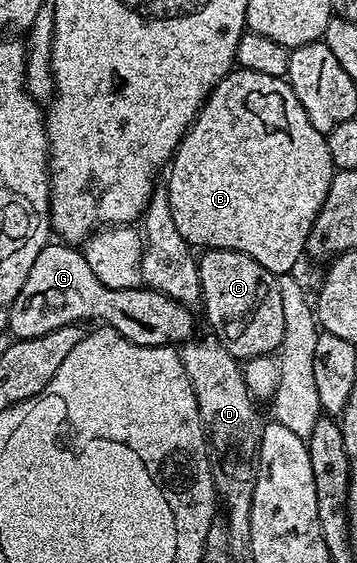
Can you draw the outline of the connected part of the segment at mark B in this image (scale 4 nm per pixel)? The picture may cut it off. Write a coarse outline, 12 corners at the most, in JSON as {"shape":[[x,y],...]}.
{"shape":[[235,68],[169,162],[192,247],[303,260],[335,172],[289,80]]}

